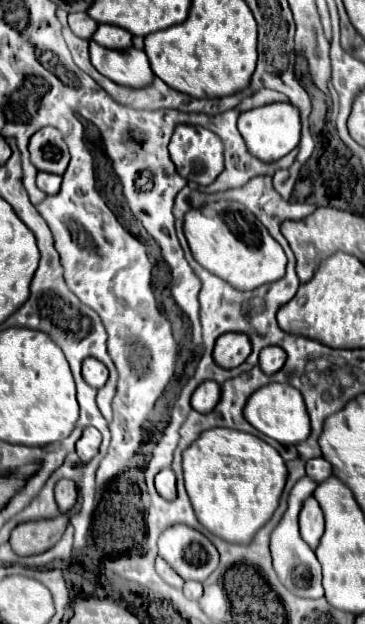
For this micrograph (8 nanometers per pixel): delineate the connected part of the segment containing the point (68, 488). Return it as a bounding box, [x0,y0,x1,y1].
[55,479,77,511]

